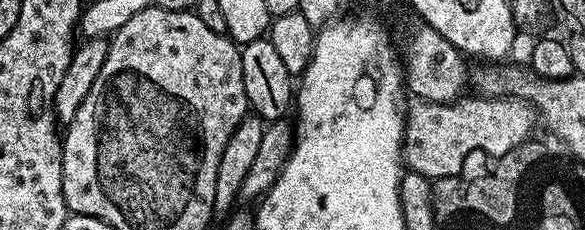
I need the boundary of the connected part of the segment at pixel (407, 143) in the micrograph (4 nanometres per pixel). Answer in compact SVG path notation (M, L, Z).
M468 94L450 104L426 102L421 100L413 103L407 109L404 125L404 150L402 160L411 171L428 177L435 182L444 176L457 175L462 170L462 164L469 160L473 153L484 153L491 158L497 158L514 150L516 146L533 135L538 128L538 113L525 100L517 100L515 96L482 96Z

